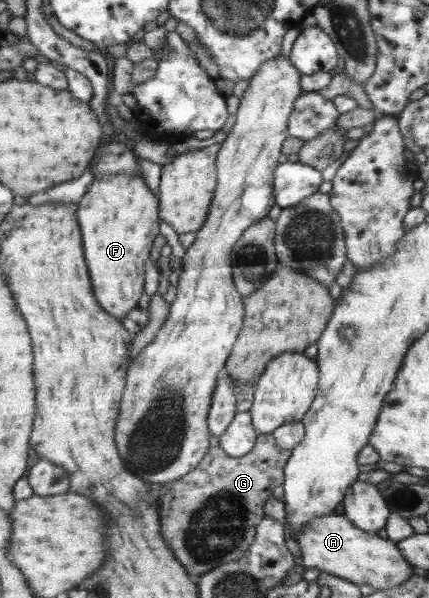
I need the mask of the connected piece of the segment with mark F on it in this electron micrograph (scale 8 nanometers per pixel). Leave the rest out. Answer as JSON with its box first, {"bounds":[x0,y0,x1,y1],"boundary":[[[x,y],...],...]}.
{"bounds":[77,174,159,322],"boundary":[[[116,174],[95,180],[87,188],[81,201],[77,205],[77,219],[82,232],[82,241],[85,245],[87,265],[90,265],[91,281],[95,297],[99,297],[99,305],[116,321],[123,322],[137,307],[143,295],[143,269],[153,247],[153,239],[159,235],[157,225],[157,199],[153,191],[145,185],[145,179],[131,177],[130,174]]]}

